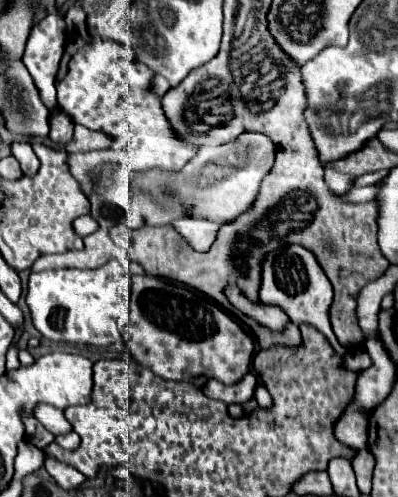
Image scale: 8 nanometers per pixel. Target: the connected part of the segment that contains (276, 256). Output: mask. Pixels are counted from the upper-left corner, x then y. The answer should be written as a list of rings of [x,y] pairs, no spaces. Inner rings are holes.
[[[273,250],[273,252],[267,252],[263,262],[261,262],[261,286],[259,286],[259,300],[265,302],[265,304],[277,304],[281,306],[291,322],[295,326],[301,326],[301,324],[307,324],[307,326],[313,326],[317,328],[321,334],[327,336],[327,340],[331,342],[331,346],[335,348],[337,354],[345,354],[345,346],[339,344],[337,336],[333,334],[331,330],[331,322],[329,322],[329,308],[333,304],[333,288],[331,288],[331,282],[329,278],[323,274],[323,270],[319,268],[315,256],[305,250],[305,254],[299,254],[299,256],[291,256],[291,254],[285,254],[281,250]]]

